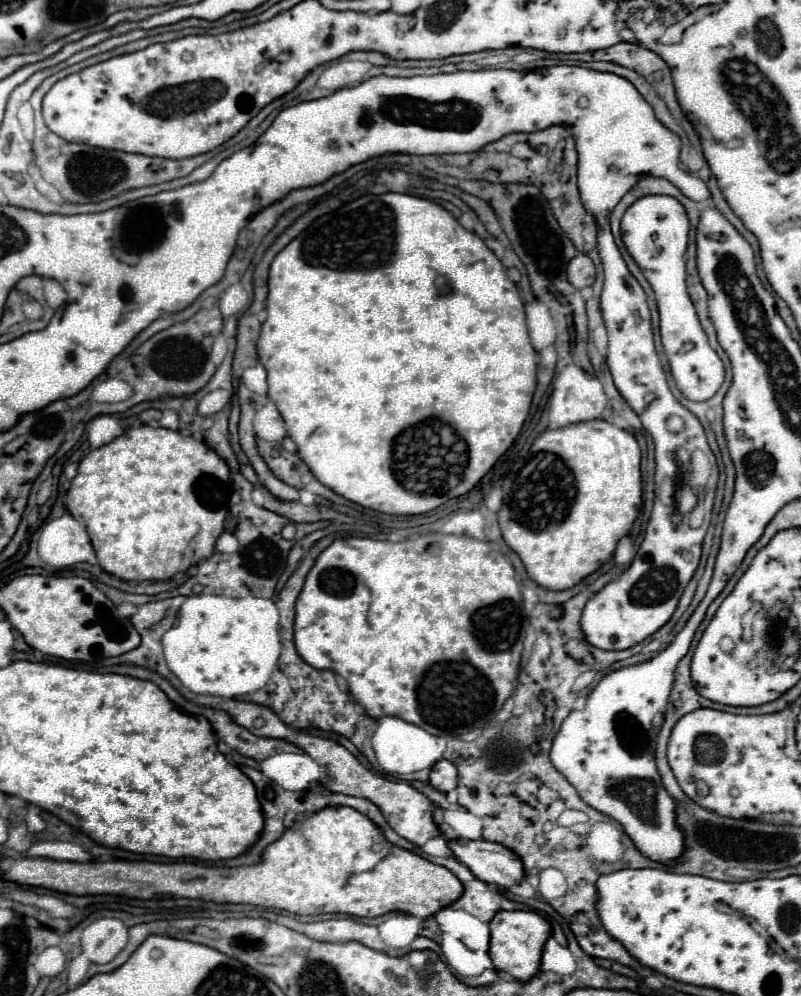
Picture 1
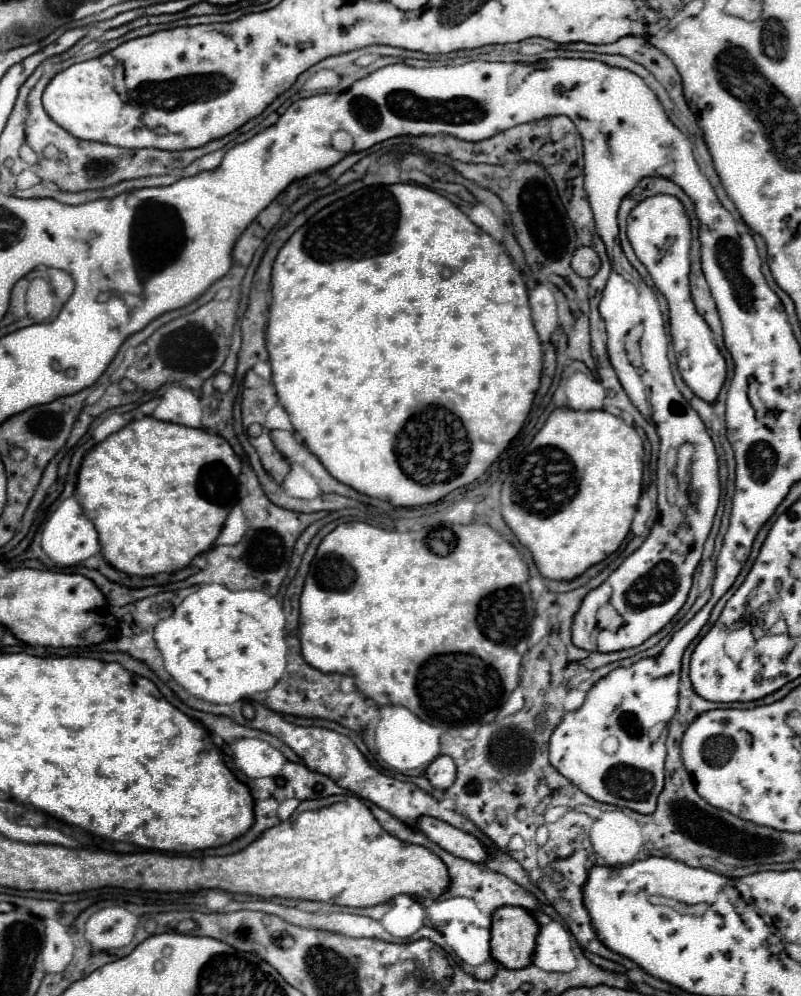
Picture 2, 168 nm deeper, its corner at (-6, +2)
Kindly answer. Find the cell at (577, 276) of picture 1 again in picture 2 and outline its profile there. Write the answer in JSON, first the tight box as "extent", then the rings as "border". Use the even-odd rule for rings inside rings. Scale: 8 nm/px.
{"extent":[572,247,600,279],"border":[[[578,247],[572,255],[572,269],[584,277],[584,279],[590,279],[596,275],[600,267],[600,259],[596,255],[596,251],[592,247]]]}

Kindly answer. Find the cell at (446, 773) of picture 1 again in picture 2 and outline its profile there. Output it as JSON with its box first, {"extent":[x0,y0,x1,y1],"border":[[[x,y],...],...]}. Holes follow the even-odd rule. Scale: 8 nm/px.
{"extent":[426,755,456,791],"border":[[[440,755],[438,759],[434,759],[434,763],[428,765],[426,777],[436,789],[446,791],[456,779],[456,765],[448,755]]]}

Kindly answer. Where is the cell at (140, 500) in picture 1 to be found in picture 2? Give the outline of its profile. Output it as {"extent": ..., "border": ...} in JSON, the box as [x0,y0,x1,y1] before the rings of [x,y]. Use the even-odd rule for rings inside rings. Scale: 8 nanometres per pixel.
{"extent":[76,417,242,577],"border":[[[144,417],[108,435],[84,457],[76,497],[82,503],[84,515],[94,523],[102,555],[112,567],[140,577],[174,573],[214,545],[230,509],[238,501],[240,469],[242,463],[224,437],[204,429]]]}

